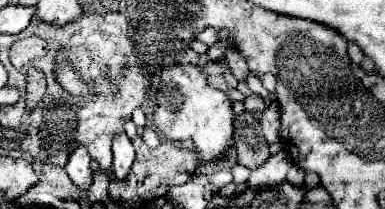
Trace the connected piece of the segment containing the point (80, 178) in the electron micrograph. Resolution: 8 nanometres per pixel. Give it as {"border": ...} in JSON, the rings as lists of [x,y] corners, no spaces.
{"border":[[[79,146],[71,152],[67,164],[65,164],[65,170],[67,174],[71,176],[71,180],[75,184],[79,184],[79,188],[87,188],[91,184],[91,168],[89,168],[89,162],[91,162],[91,156],[87,152],[85,146]]]}

